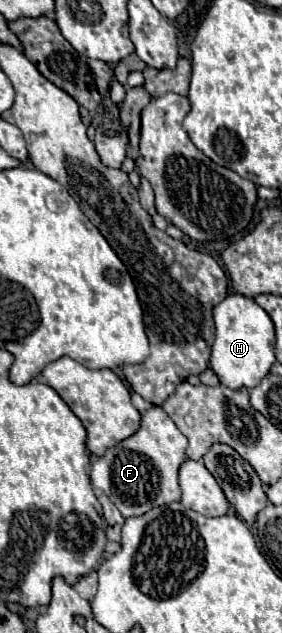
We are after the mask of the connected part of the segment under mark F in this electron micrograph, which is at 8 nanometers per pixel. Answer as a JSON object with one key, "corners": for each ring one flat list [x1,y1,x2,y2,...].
{"corners":[[151,406,141,416,141,426,133,436,115,444,97,462,93,462,89,474,91,484,103,490,125,518,141,516,155,506,163,506,181,498,177,470,185,460,185,448,187,438,177,424,173,424,163,408]]}

